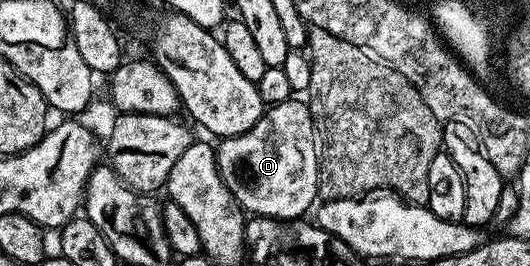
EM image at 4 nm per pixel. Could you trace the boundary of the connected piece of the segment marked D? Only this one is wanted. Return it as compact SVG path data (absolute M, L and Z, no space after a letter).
M289 100L265 109L249 131L225 138L215 147L216 166L234 200L249 215L299 219L313 209L320 193L318 135L303 101Z

